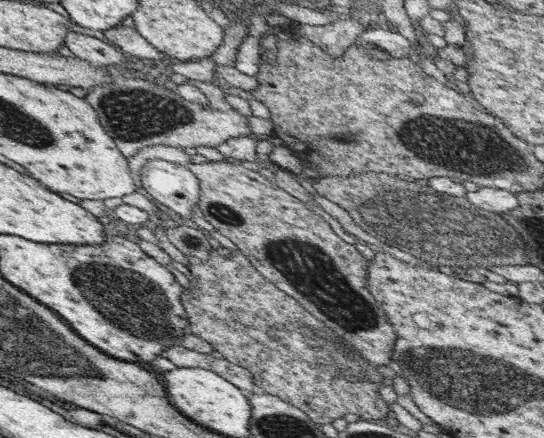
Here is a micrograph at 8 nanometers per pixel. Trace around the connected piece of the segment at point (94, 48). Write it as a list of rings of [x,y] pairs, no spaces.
[[[70,31],[65,37],[64,45],[67,46],[76,57],[91,62],[98,67],[119,64],[122,60],[122,53],[107,42],[102,42],[98,38],[76,34]]]

